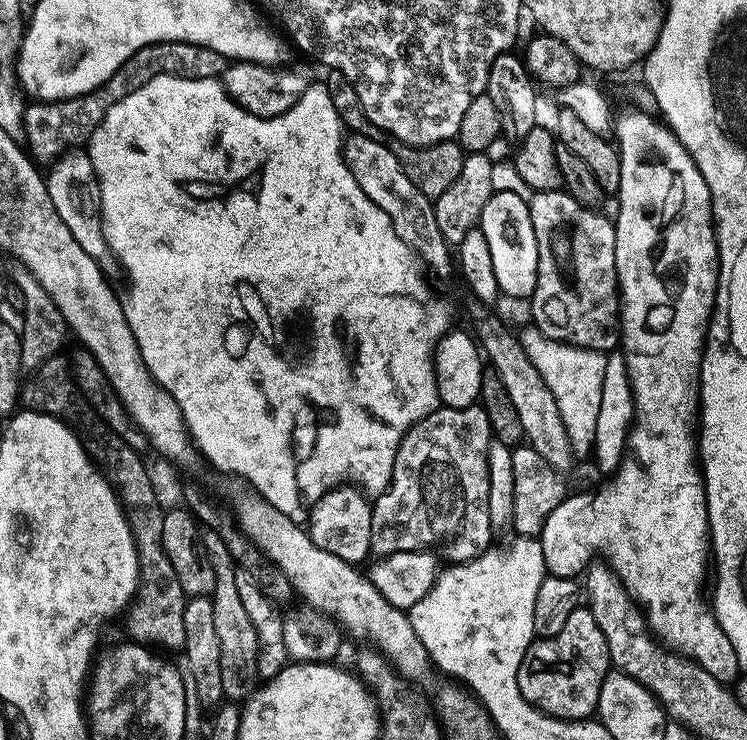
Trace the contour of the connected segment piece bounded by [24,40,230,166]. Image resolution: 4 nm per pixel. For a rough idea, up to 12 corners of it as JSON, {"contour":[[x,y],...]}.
{"contour":[[197,44],[138,50],[95,92],[32,102],[24,136],[48,166],[87,145],[110,106],[155,76],[223,77],[230,61]]}

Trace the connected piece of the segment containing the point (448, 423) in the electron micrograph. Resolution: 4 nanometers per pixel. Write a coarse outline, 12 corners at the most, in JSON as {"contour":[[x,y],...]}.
{"contour":[[441,406],[398,446],[371,555],[493,547],[487,410]]}

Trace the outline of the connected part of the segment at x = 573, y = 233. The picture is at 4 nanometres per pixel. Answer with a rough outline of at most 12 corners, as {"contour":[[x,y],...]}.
{"contour":[[564,190],[528,200],[532,324],[621,343],[611,219]]}

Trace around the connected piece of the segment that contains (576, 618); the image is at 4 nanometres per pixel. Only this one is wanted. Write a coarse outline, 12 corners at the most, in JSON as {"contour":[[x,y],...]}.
{"contour":[[578,606],[532,641],[522,698],[559,720],[597,711],[606,634]]}

